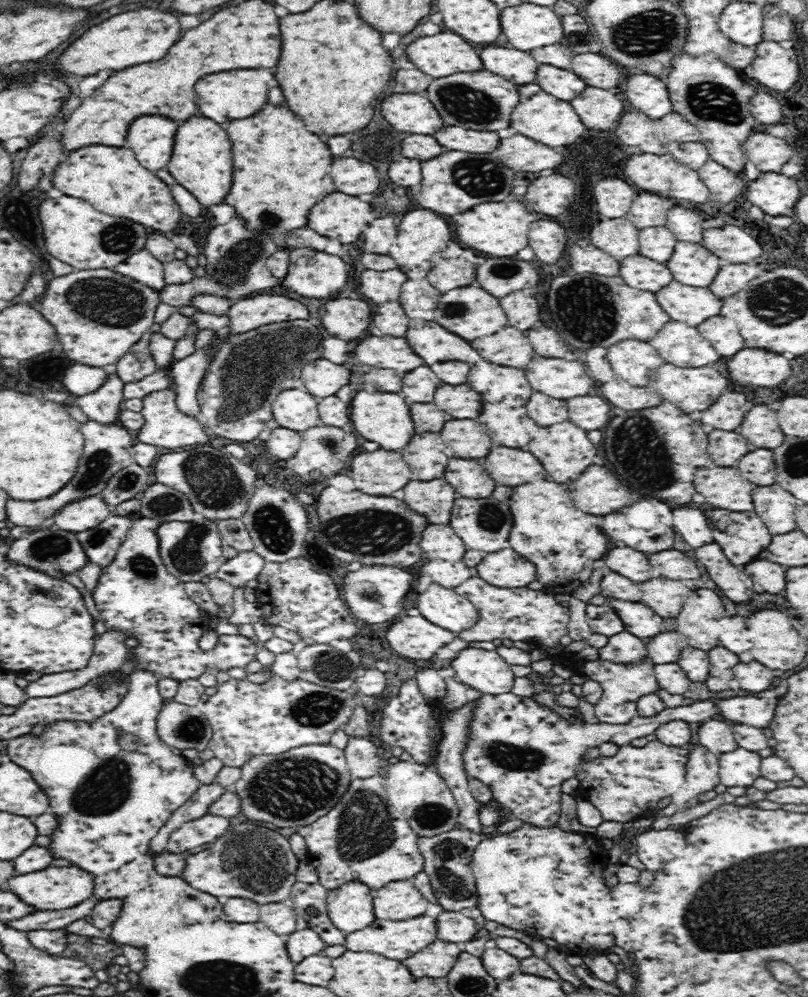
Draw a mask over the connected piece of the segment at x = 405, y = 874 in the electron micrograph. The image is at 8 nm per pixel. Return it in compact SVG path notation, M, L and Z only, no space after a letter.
M378 773L368 778L353 778L344 796L328 814L296 832L303 836L307 861L296 868L298 881L319 882L329 891L345 882L358 881L378 890L394 881L411 879L424 868L424 857L418 849L419 836L405 818L396 814L389 804L387 778Z

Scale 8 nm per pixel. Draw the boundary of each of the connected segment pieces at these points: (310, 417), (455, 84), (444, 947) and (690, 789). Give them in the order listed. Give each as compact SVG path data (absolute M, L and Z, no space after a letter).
M288 389L277 394L272 403L273 419L279 426L301 432L324 426L318 412L319 399L303 389Z
M458 72L446 78L436 78L426 90L424 96L436 106L446 126L462 126L466 130L479 130L497 133L511 126L510 116L518 104L519 90L508 80L488 72Z
M434 940L424 950L416 952L414 956L406 958L404 964L416 978L442 978L452 970L461 956L459 945L453 942Z
M700 744L690 745L686 770L684 787L671 795L680 808L696 805L698 794L720 784L719 758Z

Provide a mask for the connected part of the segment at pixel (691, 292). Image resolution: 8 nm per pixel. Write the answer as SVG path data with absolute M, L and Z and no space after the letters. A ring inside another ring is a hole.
M676 280L658 290L655 299L670 319L693 327L716 316L722 308L722 299L708 287L686 286Z

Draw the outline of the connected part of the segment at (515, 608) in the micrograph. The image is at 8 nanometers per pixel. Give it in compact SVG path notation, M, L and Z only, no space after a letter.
M470 577L466 582L455 586L458 594L466 597L479 612L478 622L458 634L466 642L490 642L500 638L510 640L538 640L546 646L559 646L560 638L568 634L570 622L569 607L560 598L545 590L536 591L527 587L497 587L489 585L480 577Z

